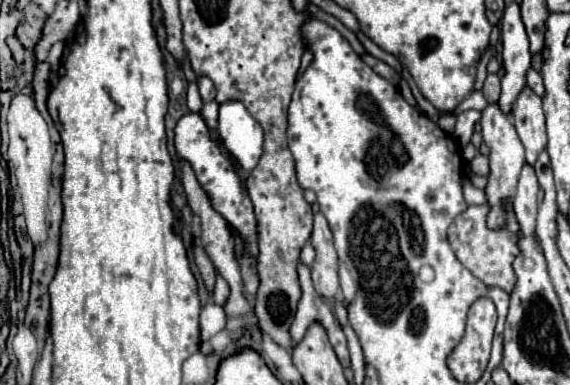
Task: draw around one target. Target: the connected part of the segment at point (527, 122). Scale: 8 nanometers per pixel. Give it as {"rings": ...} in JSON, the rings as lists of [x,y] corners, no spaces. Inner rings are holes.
{"rings":[[[528,86],[516,98],[514,126],[526,148],[526,162],[534,166],[538,154],[546,148],[546,124],[542,98]]]}

